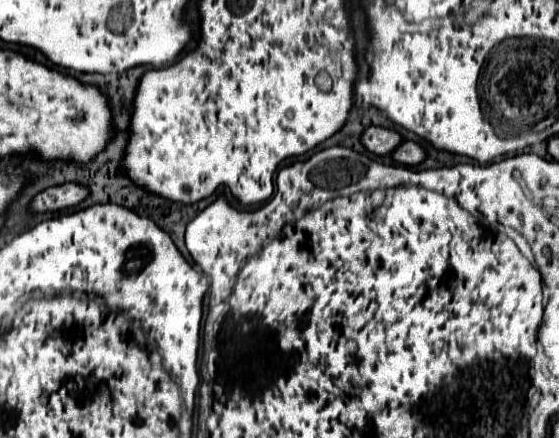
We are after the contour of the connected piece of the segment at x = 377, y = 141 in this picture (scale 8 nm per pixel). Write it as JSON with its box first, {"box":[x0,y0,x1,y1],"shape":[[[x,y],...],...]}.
{"box":[361,127,401,155],"shape":[[[367,127],[361,135],[361,143],[373,155],[389,155],[401,143],[401,137],[391,129]]]}

